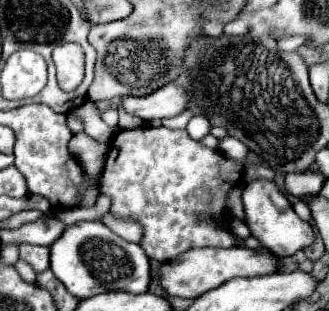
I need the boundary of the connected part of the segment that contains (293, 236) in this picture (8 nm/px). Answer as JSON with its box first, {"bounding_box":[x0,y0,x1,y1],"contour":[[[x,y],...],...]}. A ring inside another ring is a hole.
{"bounding_box":[243,179,313,257],"contour":[[[253,179],[243,189],[243,207],[245,207],[245,225],[251,235],[261,241],[265,249],[269,249],[277,257],[293,255],[299,249],[305,249],[313,243],[313,229],[307,221],[303,221],[291,207],[289,199],[281,193],[281,189],[267,179]]]}

